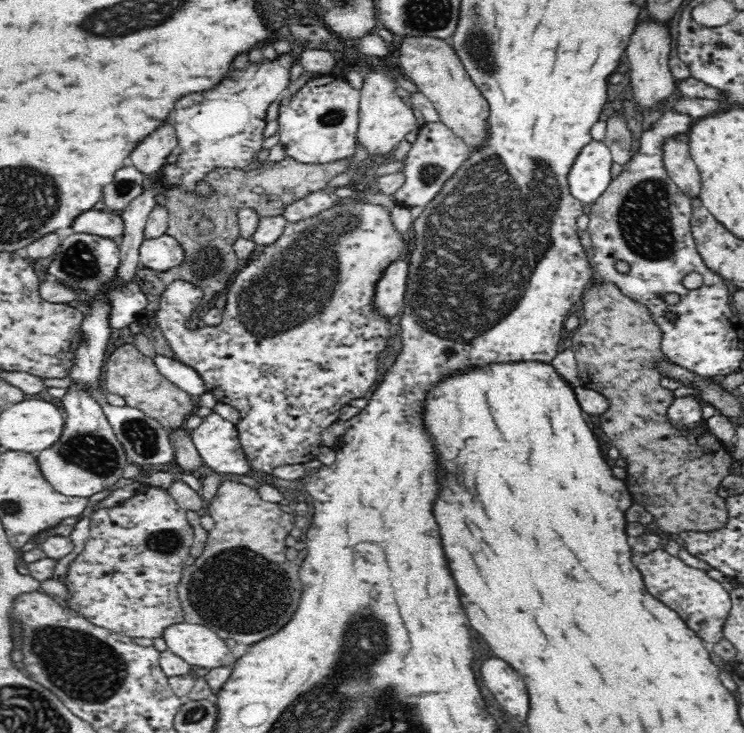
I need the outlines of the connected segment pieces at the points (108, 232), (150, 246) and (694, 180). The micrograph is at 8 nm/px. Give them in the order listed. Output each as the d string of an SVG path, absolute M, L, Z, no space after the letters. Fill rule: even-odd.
M92 208L92 210L84 212L78 219L74 219L71 228L74 232L113 239L114 236L122 236L125 225L120 214Z
M162 234L142 241L139 263L143 268L164 272L182 262L184 262L184 249L174 237Z
M666 138L662 144L662 158L668 176L691 200L699 197L700 174L692 162L685 138Z

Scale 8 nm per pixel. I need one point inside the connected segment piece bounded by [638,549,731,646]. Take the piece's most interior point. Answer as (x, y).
(704, 603)

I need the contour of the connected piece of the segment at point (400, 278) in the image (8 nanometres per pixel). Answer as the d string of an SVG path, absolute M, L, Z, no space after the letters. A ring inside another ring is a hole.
M394 260L382 273L376 283L374 306L377 313L384 319L392 319L400 314L402 300L406 292L406 278L408 278L408 264L404 260Z

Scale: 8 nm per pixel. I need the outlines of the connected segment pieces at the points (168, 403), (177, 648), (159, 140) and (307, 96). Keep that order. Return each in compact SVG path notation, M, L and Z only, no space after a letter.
M126 343L111 353L104 366L104 380L105 392L120 395L128 406L141 410L168 430L181 427L193 414L190 395L162 376L153 359L138 351L134 344Z
M186 621L173 624L162 633L167 648L190 665L200 668L234 668L236 660L216 632L201 624Z
M167 119L160 128L150 132L130 153L132 165L144 174L153 174L167 163L167 158L177 145L175 128Z
M334 74L321 75L316 78L310 79L302 88L300 88L292 96L289 94L282 94L278 100L281 101L279 106L279 116L277 118L278 130L277 134L279 136L279 142L283 144L285 148L286 156L298 161L299 163L333 163L335 160L342 160L348 157L354 156L356 150L357 136L356 132L358 130L358 116L359 116L359 102L361 99L360 91L350 87L345 79L338 79Z

